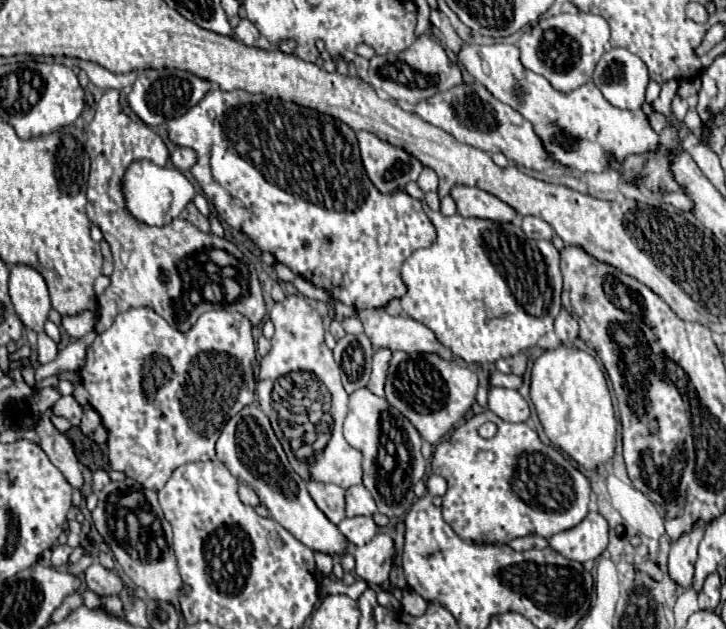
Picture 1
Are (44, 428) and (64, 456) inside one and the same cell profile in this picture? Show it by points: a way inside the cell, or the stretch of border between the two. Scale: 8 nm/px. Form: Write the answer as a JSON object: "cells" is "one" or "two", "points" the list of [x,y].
{"cells":"one","points":[[58,440]]}

